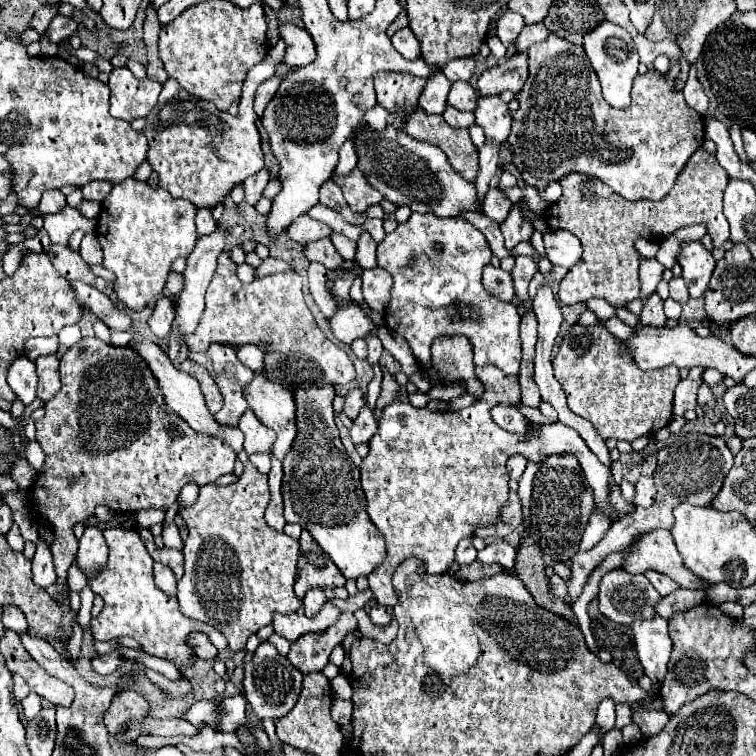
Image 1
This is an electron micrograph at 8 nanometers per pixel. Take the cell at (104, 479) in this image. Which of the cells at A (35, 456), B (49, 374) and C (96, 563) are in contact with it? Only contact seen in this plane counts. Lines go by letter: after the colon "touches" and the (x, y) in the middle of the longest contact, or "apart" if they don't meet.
A: touches (43, 452)
B: touches (60, 381)
C: touches (77, 549)

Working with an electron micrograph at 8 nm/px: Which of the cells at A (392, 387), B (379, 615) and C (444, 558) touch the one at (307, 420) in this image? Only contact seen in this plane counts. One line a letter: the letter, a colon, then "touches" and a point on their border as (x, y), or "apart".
A: apart
B: apart
C: touches (372, 522)

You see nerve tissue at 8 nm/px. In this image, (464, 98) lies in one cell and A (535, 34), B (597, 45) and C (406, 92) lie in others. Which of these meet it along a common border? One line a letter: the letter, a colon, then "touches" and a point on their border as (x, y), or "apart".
A: apart
B: apart
C: apart

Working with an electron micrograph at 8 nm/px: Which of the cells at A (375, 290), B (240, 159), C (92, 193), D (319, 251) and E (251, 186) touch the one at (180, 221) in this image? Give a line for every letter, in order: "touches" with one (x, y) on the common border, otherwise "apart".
A: apart
B: touches (178, 196)
C: touches (108, 194)
D: apart
E: apart

